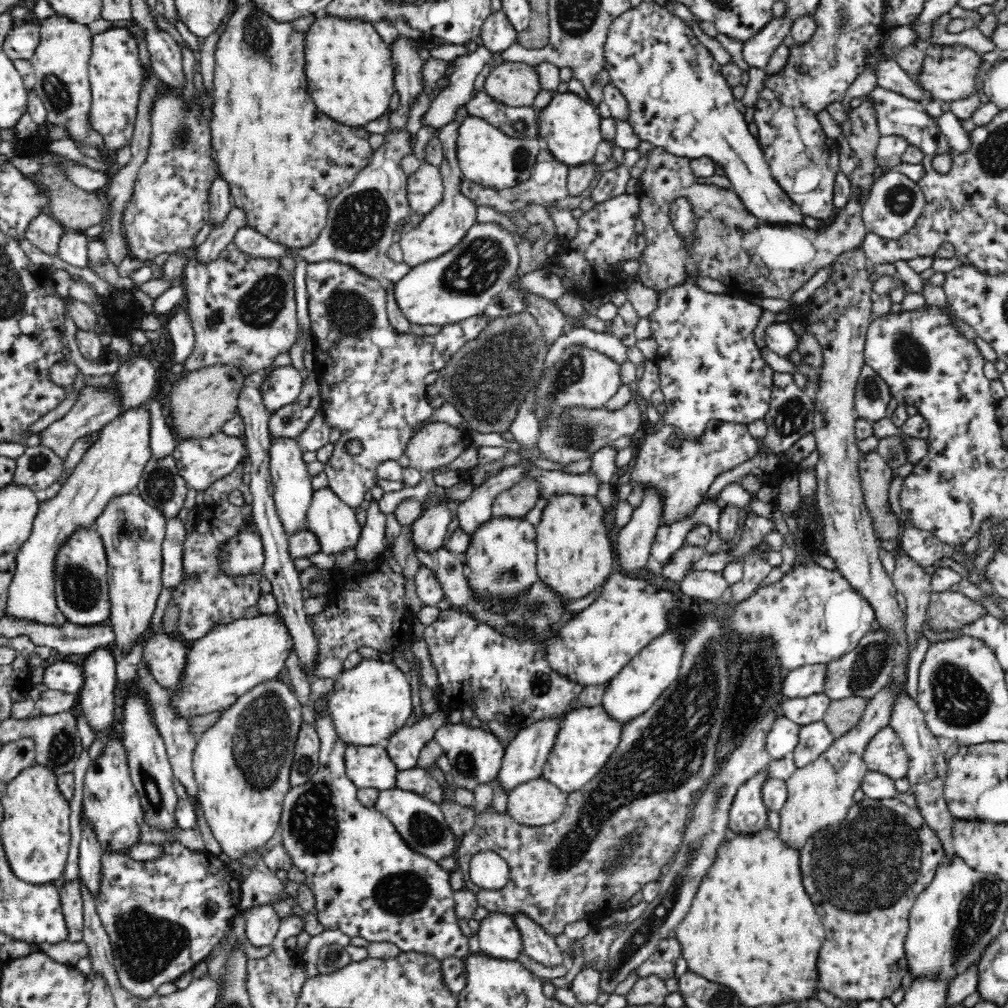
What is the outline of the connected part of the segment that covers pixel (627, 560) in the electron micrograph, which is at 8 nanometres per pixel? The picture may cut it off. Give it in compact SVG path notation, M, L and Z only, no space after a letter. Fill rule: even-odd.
M648 491L631 519L616 530L616 560L622 572L651 567L651 547L660 526L661 501L656 491Z

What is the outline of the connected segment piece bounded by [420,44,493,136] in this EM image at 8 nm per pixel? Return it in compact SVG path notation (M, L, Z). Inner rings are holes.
M486 45L455 60L456 68L450 74L447 85L439 89L436 98L430 101L426 112L420 117L421 126L430 128L435 136L450 126L460 110L465 108L474 92L474 82L487 63L492 61L493 52Z

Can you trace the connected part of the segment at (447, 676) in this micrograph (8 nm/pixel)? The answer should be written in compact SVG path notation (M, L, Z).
M538 579L511 597L472 593L474 602L501 615L508 628L496 628L458 605L441 610L438 619L425 628L430 664L438 677L436 694L438 709L443 712L472 708L483 725L496 720L498 714L522 714L527 720L538 720L571 709L572 700L585 686L556 671L548 660L551 640L564 624L575 619L568 610L572 600L566 599L548 583Z

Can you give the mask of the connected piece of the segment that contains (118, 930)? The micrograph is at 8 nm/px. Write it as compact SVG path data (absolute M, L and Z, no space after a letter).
M166 840L159 844L159 848L161 848L161 853L156 858L143 861L130 858L130 856L124 853L104 852L101 856L100 884L98 884L98 891L95 896L100 920L109 936L113 965L117 972L117 977L125 989L140 997L149 997L165 982L174 982L184 972L188 972L188 970L196 967L197 963L210 954L214 946L218 944L220 938L224 936L224 932L231 926L233 918L240 911L242 882L239 880L236 872L230 867L230 863L228 864L220 860L219 856L208 853L205 850L193 851L180 842Z

